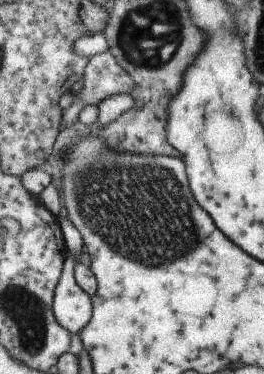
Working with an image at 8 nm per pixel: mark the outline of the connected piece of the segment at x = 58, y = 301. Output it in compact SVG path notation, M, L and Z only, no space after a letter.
M67 250L63 276L54 290L54 316L72 334L87 328L94 313L92 296L85 292L76 280L74 267L76 258Z

